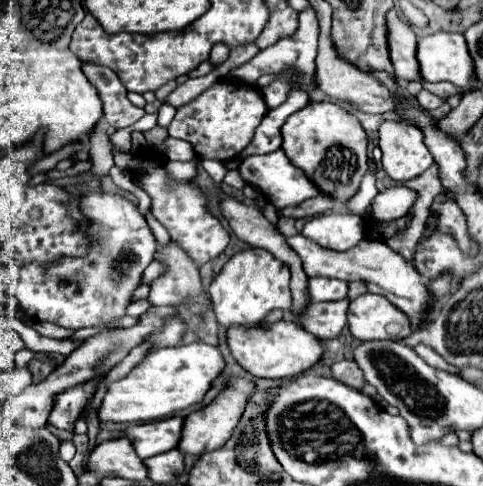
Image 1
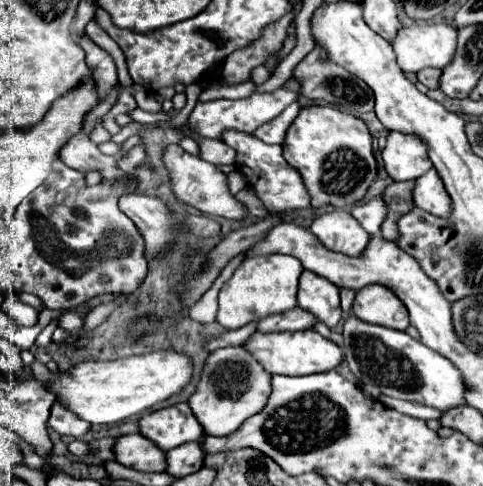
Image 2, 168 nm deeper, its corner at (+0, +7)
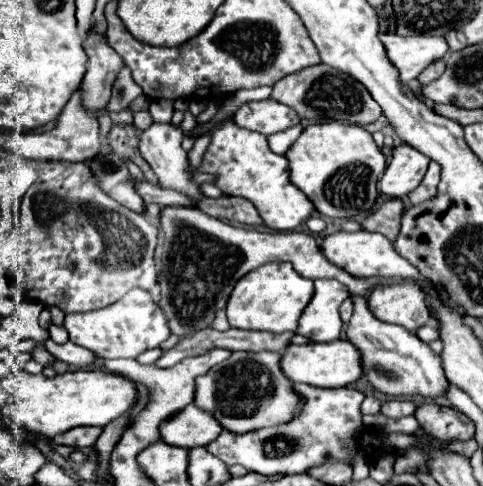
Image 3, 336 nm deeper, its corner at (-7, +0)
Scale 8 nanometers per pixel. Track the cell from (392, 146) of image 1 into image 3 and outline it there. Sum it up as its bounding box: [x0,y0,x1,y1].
[378,144,428,198]

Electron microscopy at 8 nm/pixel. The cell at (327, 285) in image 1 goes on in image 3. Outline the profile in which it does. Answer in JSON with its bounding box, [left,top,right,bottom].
[296,280,350,342]

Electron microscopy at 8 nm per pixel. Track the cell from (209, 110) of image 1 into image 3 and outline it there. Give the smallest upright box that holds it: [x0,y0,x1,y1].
[234,98,300,136]

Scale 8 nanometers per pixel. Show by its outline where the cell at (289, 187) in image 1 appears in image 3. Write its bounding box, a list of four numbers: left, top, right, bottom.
[198,118,314,232]

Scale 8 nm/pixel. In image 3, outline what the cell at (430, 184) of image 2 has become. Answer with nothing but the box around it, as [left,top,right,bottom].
[408,160,440,204]

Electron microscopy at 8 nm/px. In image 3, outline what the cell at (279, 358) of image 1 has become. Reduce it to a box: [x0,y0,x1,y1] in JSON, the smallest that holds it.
[282,340,362,388]

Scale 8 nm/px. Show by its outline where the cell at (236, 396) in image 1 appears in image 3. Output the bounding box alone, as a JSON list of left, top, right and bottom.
[194,352,302,432]

